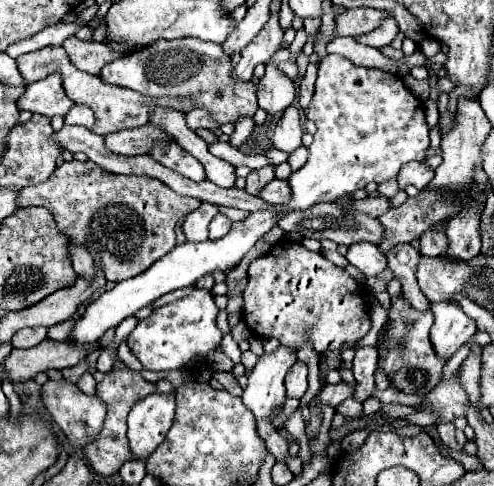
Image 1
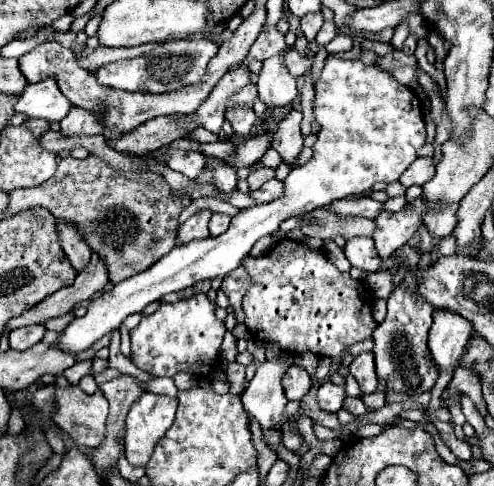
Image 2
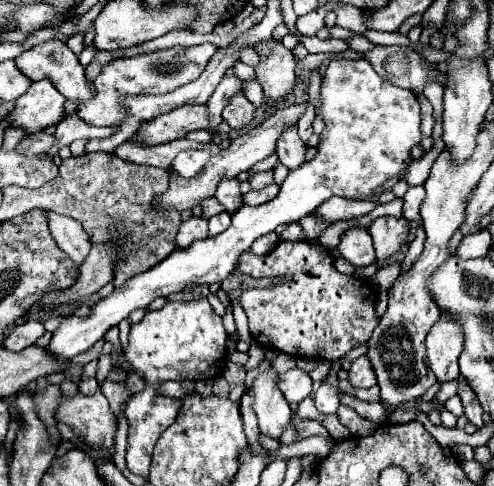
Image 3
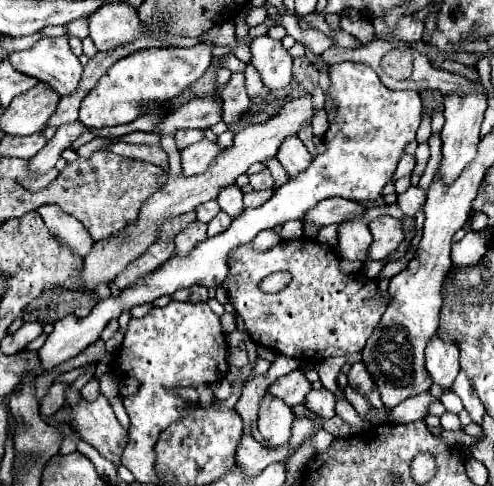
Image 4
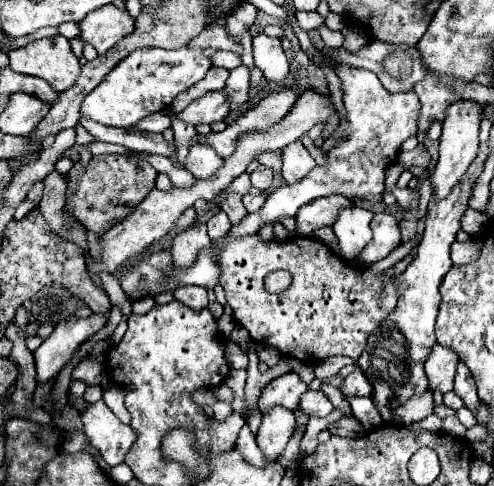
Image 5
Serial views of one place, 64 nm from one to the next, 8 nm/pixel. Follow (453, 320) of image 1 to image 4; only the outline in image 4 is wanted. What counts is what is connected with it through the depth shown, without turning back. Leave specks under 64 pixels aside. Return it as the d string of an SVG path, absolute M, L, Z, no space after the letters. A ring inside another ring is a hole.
M434 336L426 348L426 368L434 384L444 390L450 388L456 378L456 372L460 372L456 344L444 344L444 340Z

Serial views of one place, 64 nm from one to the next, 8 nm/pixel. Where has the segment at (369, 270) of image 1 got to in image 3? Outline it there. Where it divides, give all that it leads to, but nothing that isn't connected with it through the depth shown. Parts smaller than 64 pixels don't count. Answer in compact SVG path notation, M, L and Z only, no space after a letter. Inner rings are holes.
M348 228L342 234L340 244L336 248L348 262L352 262L358 268L360 266L370 266L370 264L376 262L374 248L372 248L372 238L370 238L366 228Z

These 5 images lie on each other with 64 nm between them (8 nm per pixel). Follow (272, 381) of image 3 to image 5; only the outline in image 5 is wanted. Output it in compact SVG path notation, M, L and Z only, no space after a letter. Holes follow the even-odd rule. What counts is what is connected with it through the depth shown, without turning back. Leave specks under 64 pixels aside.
M272 408L268 416L262 416L262 424L256 440L258 440L258 448L264 454L266 464L278 462L290 436L294 434L294 426L296 426L294 412L288 412L286 408Z

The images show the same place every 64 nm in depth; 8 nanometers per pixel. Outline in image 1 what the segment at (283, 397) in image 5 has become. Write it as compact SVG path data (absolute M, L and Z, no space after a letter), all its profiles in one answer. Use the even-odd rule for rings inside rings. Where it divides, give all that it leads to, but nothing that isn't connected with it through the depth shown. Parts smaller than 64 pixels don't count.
M296 362L290 372L286 374L286 396L288 398L302 398L308 390L308 368L302 362Z

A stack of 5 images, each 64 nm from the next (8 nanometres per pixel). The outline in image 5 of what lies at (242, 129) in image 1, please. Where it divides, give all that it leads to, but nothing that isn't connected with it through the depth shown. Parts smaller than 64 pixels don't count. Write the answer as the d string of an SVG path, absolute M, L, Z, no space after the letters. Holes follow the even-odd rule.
M244 64L234 68L234 70L230 70L230 76L226 80L226 88L224 90L228 94L232 110L248 100L248 88L250 88L250 70Z

